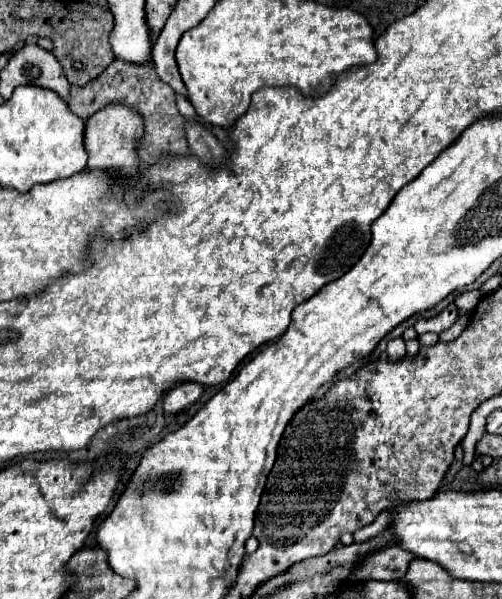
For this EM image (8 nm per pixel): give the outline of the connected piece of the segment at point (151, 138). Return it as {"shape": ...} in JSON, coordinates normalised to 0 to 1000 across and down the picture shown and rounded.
{"shape":[[[229,97],[205,124],[181,134],[181,140],[141,144],[137,167],[133,167],[137,180],[169,200],[221,170],[253,174],[285,194],[289,227],[281,230],[281,240],[277,240],[277,264],[285,274],[313,274],[313,264],[325,257],[337,257],[337,260],[376,260],[380,257],[373,230],[369,230],[369,197],[353,184],[349,154],[341,144],[317,134],[305,104],[253,107],[249,100]]]}

